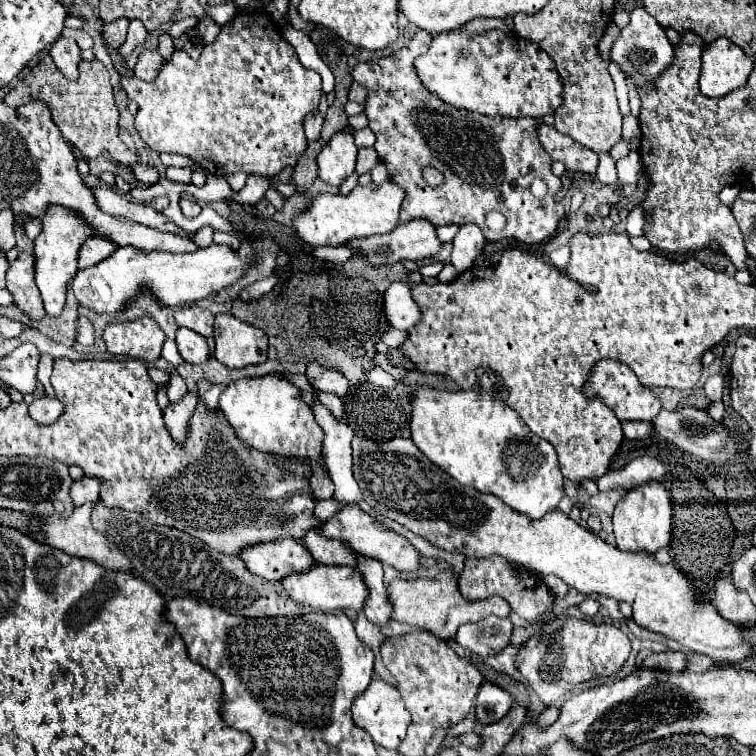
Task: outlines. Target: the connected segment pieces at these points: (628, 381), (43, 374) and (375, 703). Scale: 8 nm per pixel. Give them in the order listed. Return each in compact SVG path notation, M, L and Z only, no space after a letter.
M604 358L598 364L594 364L582 390L584 390L582 392L584 398L588 398L588 400L600 398L608 408L614 410L618 420L646 420L646 422L650 422L656 416L656 412L660 412L660 408L662 408L660 400L652 394L652 390L644 388L638 382L636 374L626 364L610 360L610 358Z
M42 353L40 366L38 366L38 380L40 380L40 384L44 386L44 390L48 392L48 396L50 396L50 398L54 398L56 394L54 394L54 388L52 388L50 380L48 380L48 378L50 378L50 372L52 372L52 356Z
M374 678L372 684L362 692L352 704L352 718L358 728L366 730L372 740L388 750L396 750L406 736L406 728L410 724L410 712L404 706L404 700L396 692L394 686L386 684L382 678Z

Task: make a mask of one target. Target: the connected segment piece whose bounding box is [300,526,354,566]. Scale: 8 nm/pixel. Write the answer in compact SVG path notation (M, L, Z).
M312 528L302 536L302 546L308 548L310 556L316 558L316 562L324 562L324 564L348 564L352 566L354 558L352 554L346 550L344 544L340 544L340 540L332 540L332 538L324 538L322 536L322 528Z

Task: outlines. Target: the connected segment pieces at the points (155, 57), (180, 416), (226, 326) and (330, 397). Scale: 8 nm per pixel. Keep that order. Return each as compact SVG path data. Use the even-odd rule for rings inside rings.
M142 52L138 56L138 64L134 68L134 74L138 78L150 82L150 80L154 80L158 76L162 64L164 64L164 58L158 52Z
M186 394L178 404L170 404L164 410L166 428L176 444L184 444L184 440L188 436L188 424L196 410L196 402L198 402L198 398L194 394Z
M216 314L214 340L214 358L228 368L262 364L268 354L266 334L228 314Z
M322 392L320 394L320 400L324 400L326 408L332 410L332 414L336 416L342 416L344 414L344 406L342 406L342 400L336 394L330 394L330 392Z

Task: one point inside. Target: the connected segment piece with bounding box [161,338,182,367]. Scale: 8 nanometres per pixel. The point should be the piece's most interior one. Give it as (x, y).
(171, 354)

